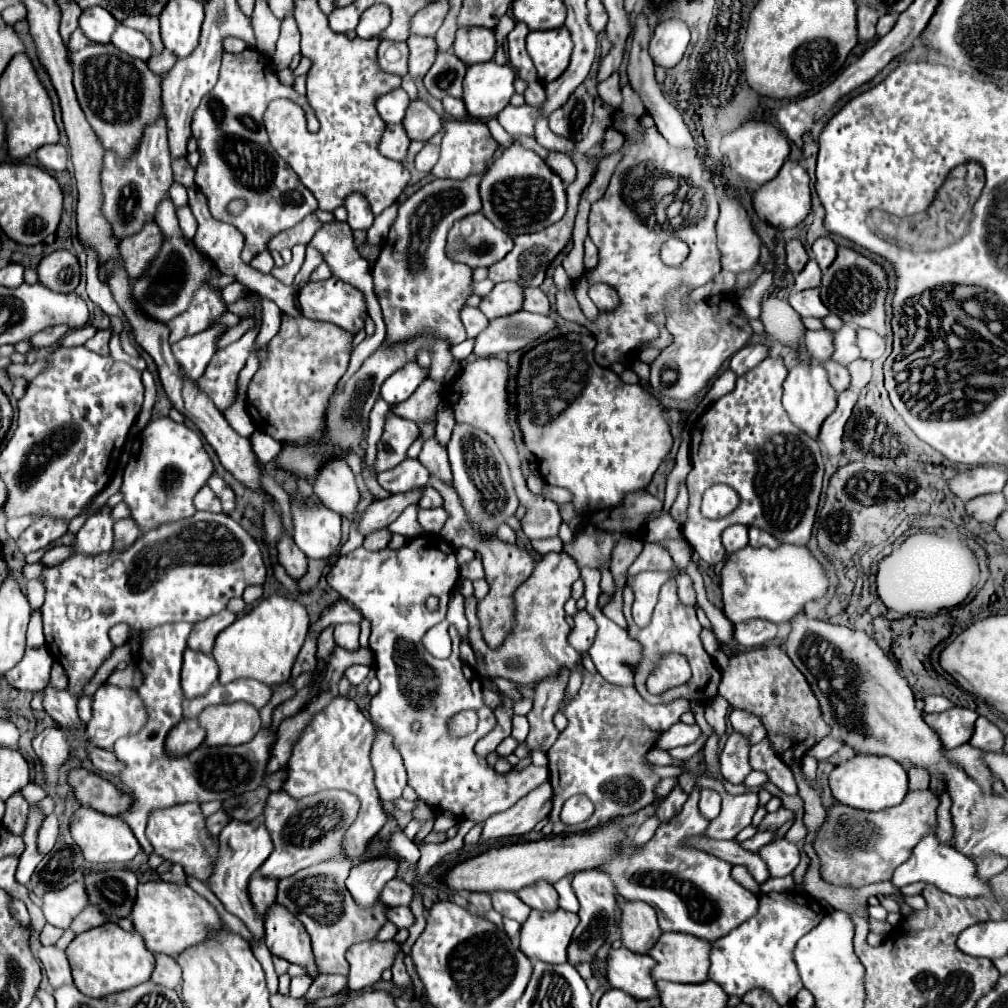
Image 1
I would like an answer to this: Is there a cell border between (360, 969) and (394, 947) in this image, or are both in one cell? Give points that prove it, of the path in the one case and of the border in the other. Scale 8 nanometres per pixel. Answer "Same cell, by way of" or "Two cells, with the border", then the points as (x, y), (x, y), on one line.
Same cell, by way of (367, 965)

